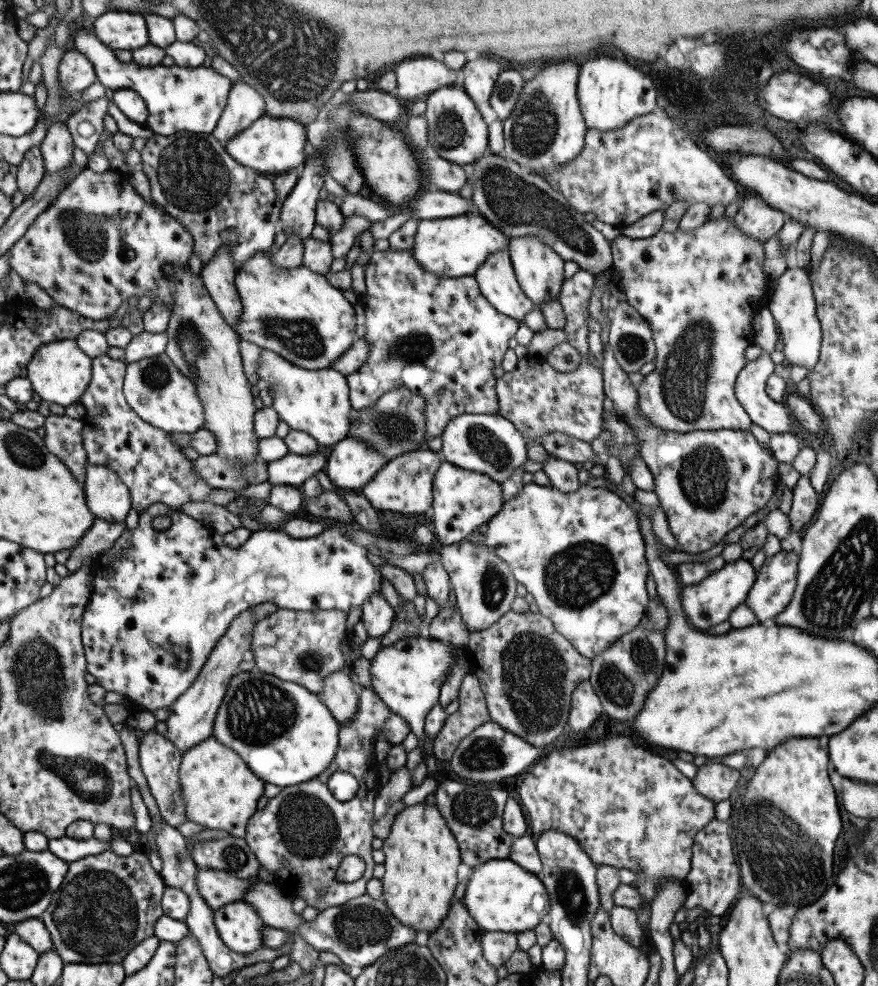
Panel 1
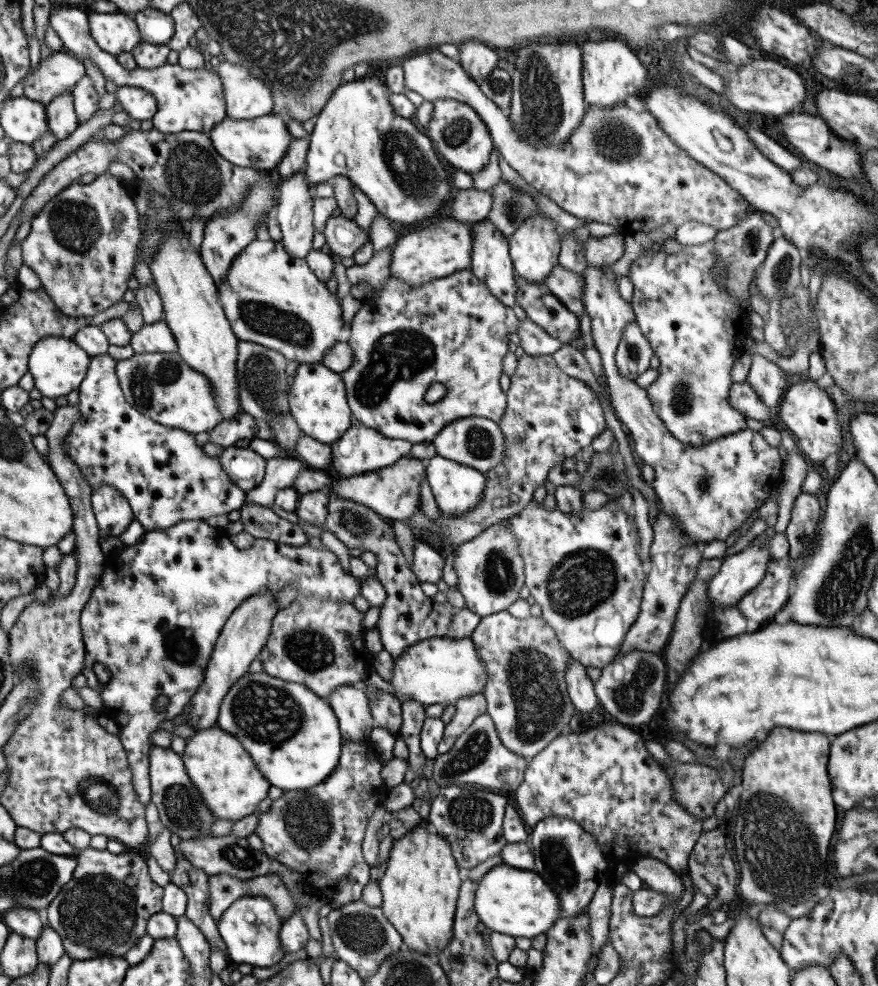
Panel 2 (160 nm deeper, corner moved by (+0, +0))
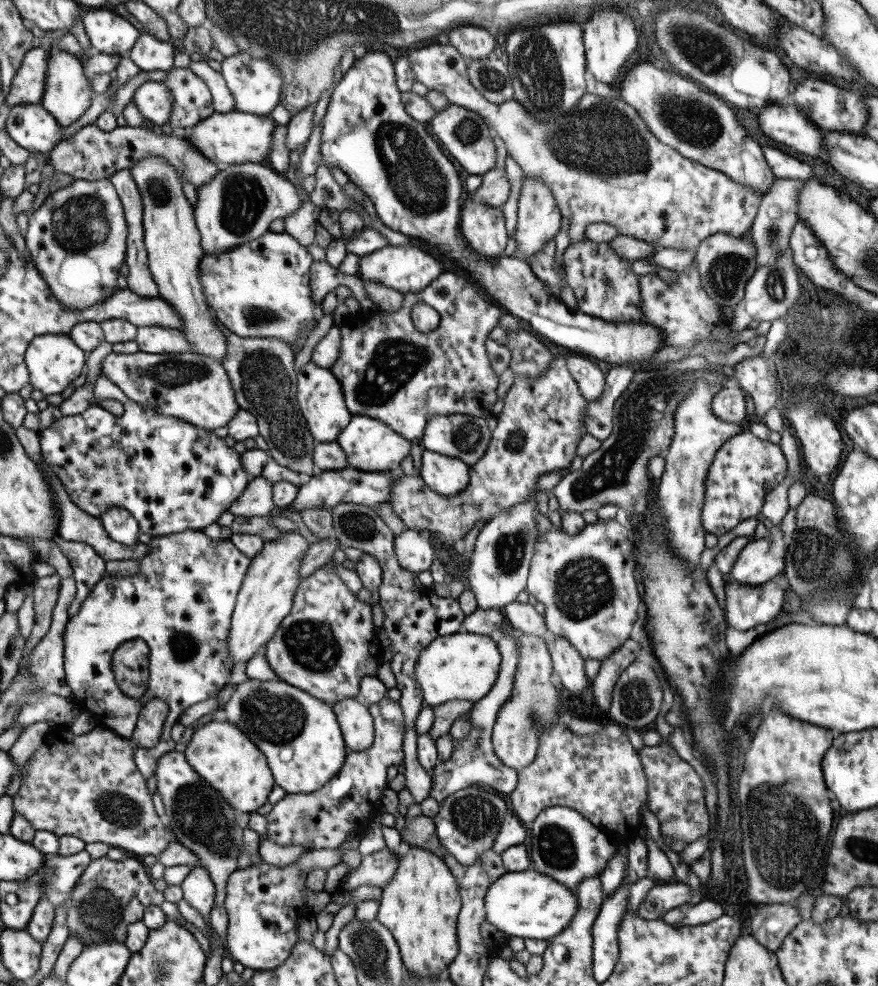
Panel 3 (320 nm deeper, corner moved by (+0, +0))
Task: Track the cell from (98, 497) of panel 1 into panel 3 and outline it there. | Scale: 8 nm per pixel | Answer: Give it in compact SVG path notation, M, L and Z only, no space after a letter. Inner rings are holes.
M112 506L100 516L99 520L108 538L115 543L127 547L139 543L137 537L140 530L137 521L126 510Z

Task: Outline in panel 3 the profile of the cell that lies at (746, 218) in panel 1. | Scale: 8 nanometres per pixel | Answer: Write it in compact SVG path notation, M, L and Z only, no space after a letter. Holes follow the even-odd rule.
M715 233L696 246L692 260L696 264L699 282L705 294L719 307L733 308L742 299L746 282L757 268L754 258L755 249L747 234L733 238L728 234Z

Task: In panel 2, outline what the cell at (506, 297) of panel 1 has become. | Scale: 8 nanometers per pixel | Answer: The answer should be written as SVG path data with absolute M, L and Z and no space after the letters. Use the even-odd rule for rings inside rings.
M487 218L470 223L472 247L469 269L480 281L486 284L489 292L505 306L513 308L516 304L516 284L513 280L513 265L508 255L508 237L503 236Z

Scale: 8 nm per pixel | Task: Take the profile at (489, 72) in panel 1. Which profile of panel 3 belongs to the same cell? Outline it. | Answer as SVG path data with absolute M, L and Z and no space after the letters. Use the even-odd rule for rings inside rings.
M457 26L447 32L448 44L453 46L460 56L470 62L487 58L495 46L493 36L489 36L483 28L477 26Z

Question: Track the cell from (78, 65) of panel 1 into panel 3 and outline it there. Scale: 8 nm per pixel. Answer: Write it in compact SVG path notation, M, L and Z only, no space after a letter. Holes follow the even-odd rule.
M30 48L23 56L17 73L4 98L7 106L21 103L39 104L44 89L45 72L47 72L47 51L43 48Z

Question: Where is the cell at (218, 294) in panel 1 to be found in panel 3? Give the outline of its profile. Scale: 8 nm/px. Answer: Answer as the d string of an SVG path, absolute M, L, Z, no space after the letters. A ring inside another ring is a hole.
M256 162L221 165L211 180L196 188L196 196L192 215L200 234L200 245L209 254L261 236L272 220L291 215L302 203L291 182L265 163Z

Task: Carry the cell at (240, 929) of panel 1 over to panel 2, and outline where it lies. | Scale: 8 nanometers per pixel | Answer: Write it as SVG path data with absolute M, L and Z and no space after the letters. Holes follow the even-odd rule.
M249 894L237 898L237 901L233 902L216 921L227 959L233 963L244 963L259 968L269 968L283 958L285 953L279 948L278 937L281 925L282 922L271 900Z

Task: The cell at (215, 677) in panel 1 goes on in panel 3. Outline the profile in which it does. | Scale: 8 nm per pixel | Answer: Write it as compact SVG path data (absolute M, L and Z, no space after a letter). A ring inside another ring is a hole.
M286 532L273 542L264 542L263 548L250 558L243 580L236 594L236 601L228 625L228 655L232 666L236 662L246 662L257 651L263 651L264 644L273 636L280 625L281 619L290 611L293 597L300 582L301 559L307 550L307 540L295 532Z

